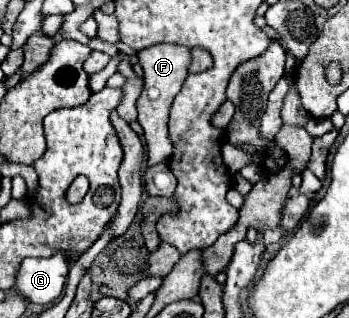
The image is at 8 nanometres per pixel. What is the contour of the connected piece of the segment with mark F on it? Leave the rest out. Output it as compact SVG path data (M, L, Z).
M157 44L151 48L145 48L141 52L137 52L139 64L143 68L143 92L137 100L137 110L139 110L139 124L145 132L145 140L147 140L147 166L155 166L159 162L167 162L171 152L173 152L173 144L167 138L167 120L169 120L169 108L175 100L175 96L179 94L183 80L187 78L187 66L191 62L189 56L189 48L185 46L173 46L173 44Z

